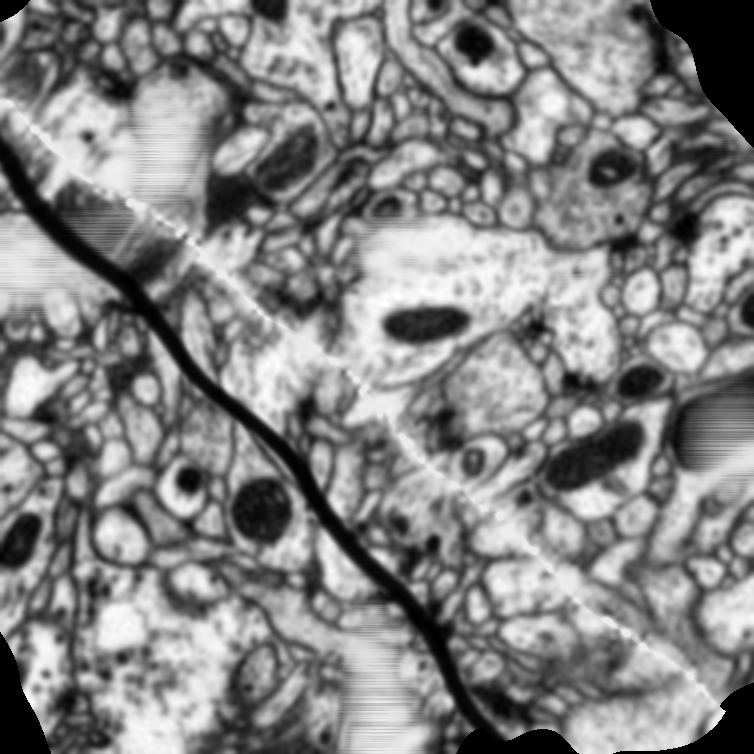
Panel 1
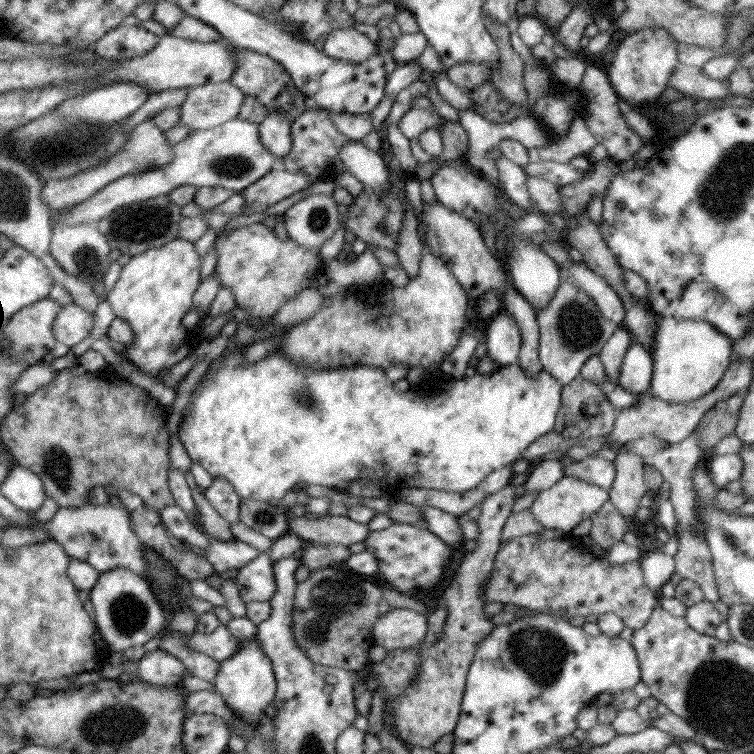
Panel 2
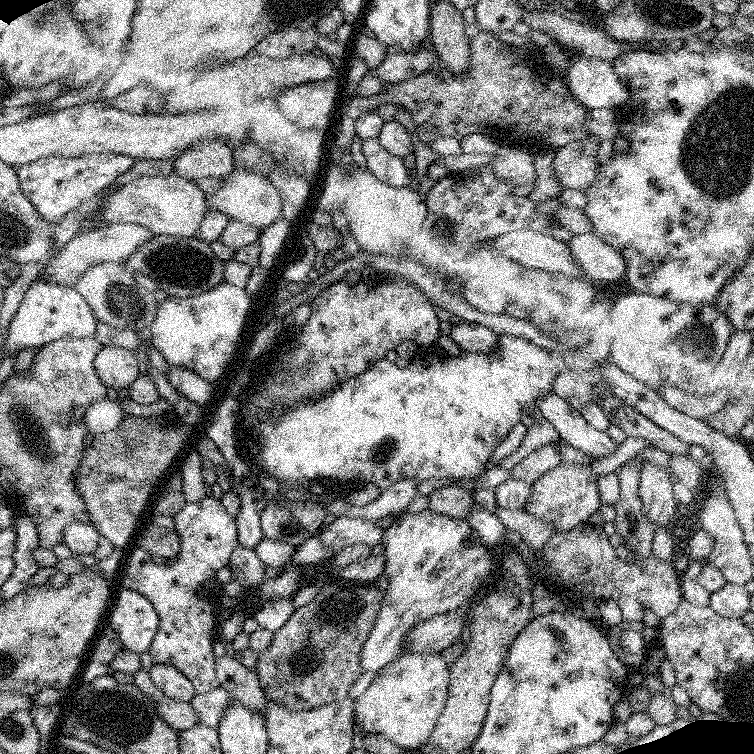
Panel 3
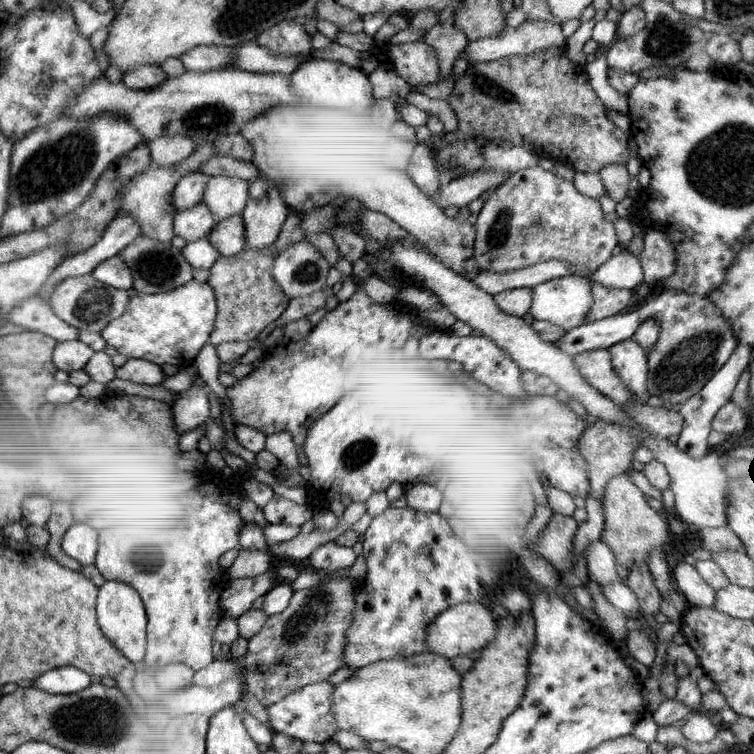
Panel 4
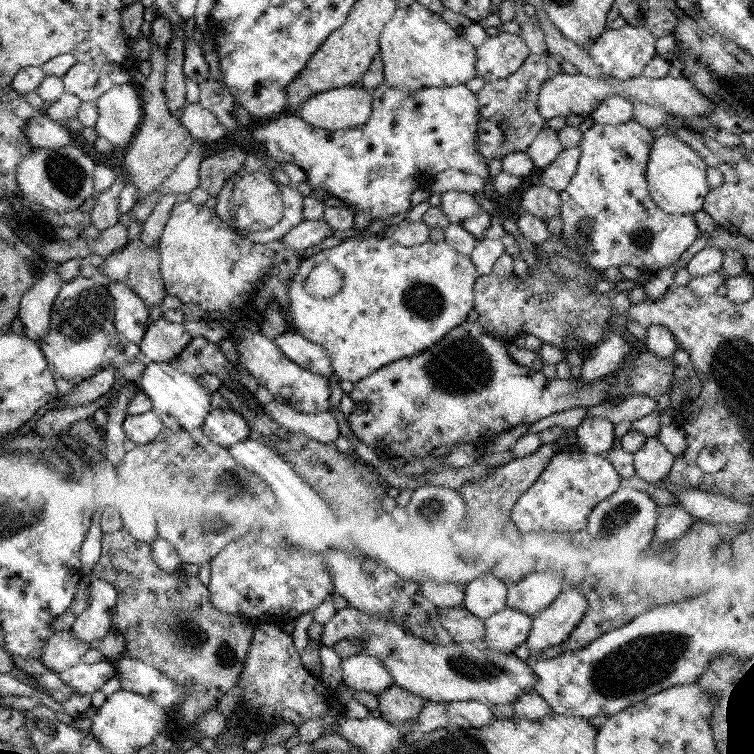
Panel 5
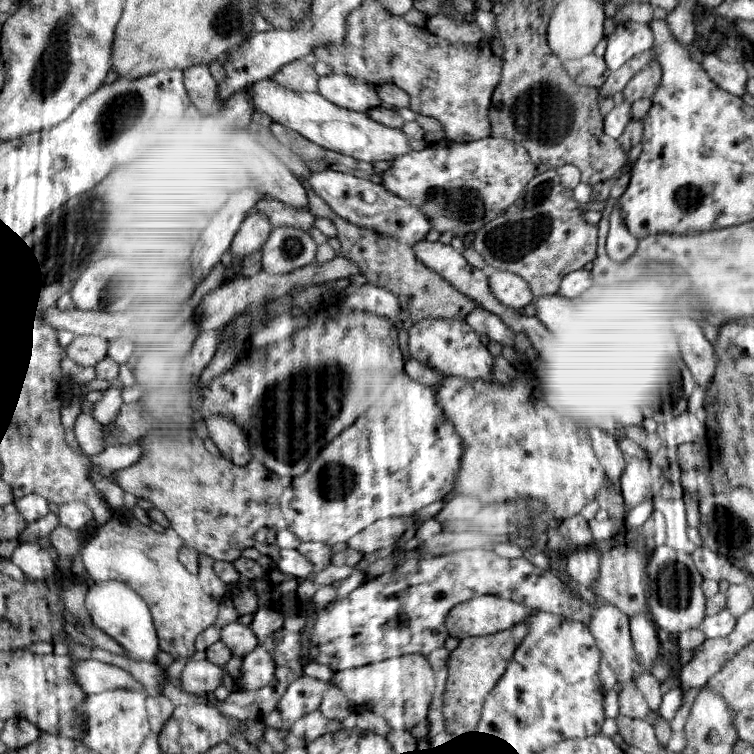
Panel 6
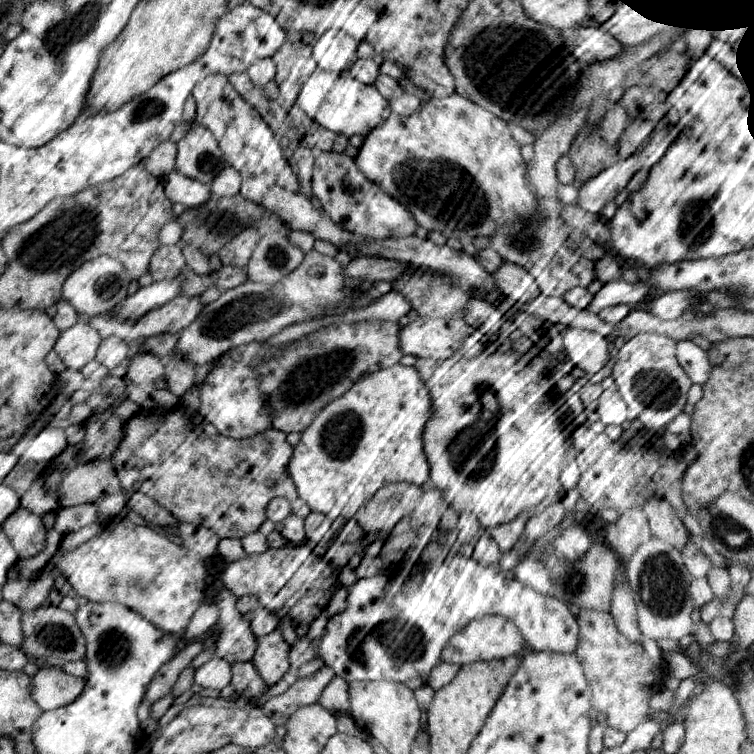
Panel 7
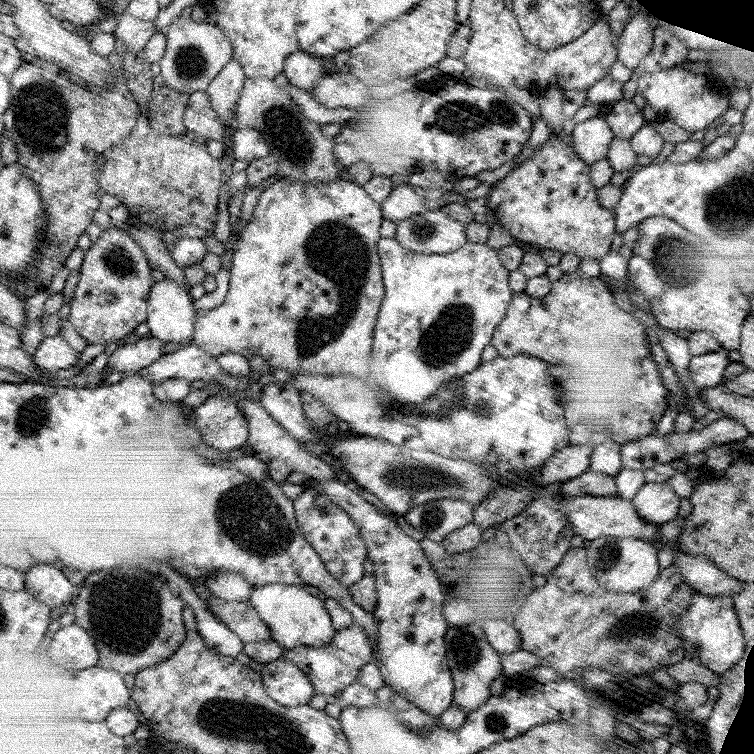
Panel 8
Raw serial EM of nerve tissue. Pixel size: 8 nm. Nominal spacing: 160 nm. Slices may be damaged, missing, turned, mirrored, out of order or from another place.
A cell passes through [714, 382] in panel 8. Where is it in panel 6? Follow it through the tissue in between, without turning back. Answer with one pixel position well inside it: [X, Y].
[105, 468]

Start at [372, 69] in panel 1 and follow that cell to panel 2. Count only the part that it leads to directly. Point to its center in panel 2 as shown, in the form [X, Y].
[249, 679]

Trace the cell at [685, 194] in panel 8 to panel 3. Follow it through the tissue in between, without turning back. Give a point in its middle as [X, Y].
[133, 615]

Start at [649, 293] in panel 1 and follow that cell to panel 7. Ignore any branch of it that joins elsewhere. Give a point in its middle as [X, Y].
[78, 347]

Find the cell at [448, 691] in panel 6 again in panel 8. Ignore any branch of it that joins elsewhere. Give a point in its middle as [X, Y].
[399, 49]

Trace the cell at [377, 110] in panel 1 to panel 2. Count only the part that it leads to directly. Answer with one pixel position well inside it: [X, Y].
[258, 584]

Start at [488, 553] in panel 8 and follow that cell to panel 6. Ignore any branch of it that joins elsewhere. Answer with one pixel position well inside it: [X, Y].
[281, 214]

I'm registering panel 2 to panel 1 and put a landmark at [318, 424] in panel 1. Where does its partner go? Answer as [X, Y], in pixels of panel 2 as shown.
[440, 379]

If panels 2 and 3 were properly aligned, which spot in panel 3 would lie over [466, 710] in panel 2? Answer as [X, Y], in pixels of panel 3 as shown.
[491, 716]

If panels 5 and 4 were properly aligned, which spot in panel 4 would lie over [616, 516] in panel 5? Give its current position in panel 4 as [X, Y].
[97, 311]

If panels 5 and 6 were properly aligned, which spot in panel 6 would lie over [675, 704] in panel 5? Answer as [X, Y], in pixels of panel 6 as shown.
[62, 92]

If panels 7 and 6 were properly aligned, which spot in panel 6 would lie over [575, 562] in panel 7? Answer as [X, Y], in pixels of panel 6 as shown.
[591, 564]

